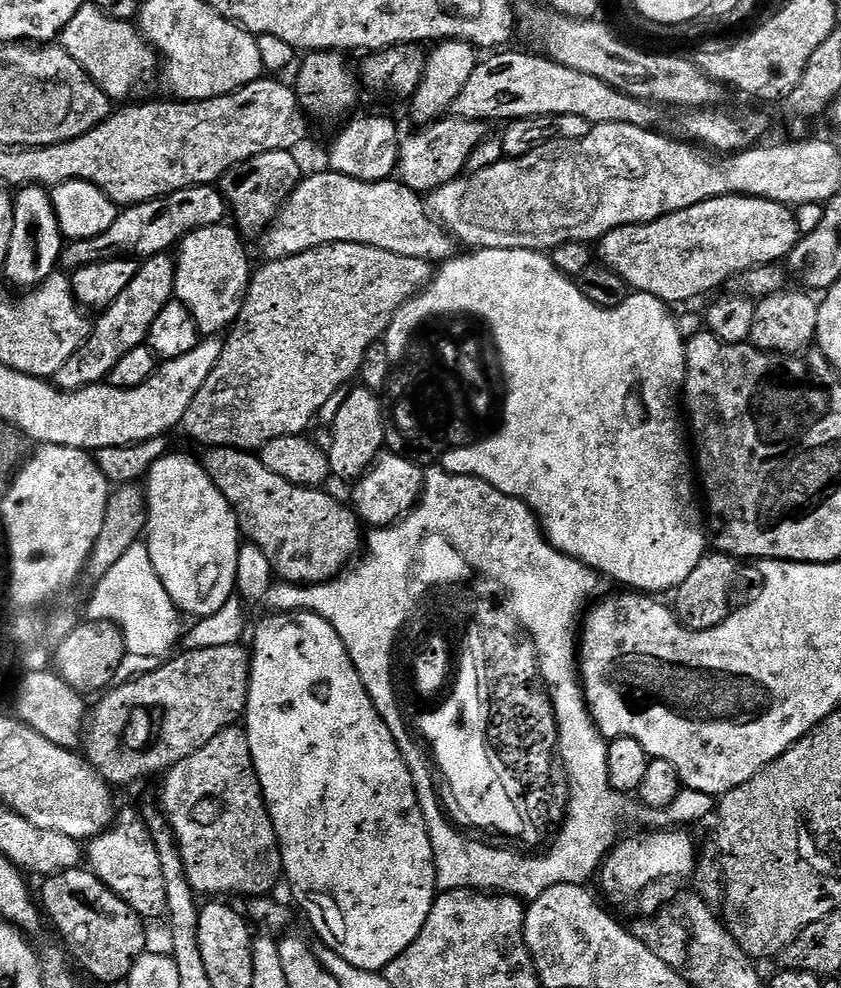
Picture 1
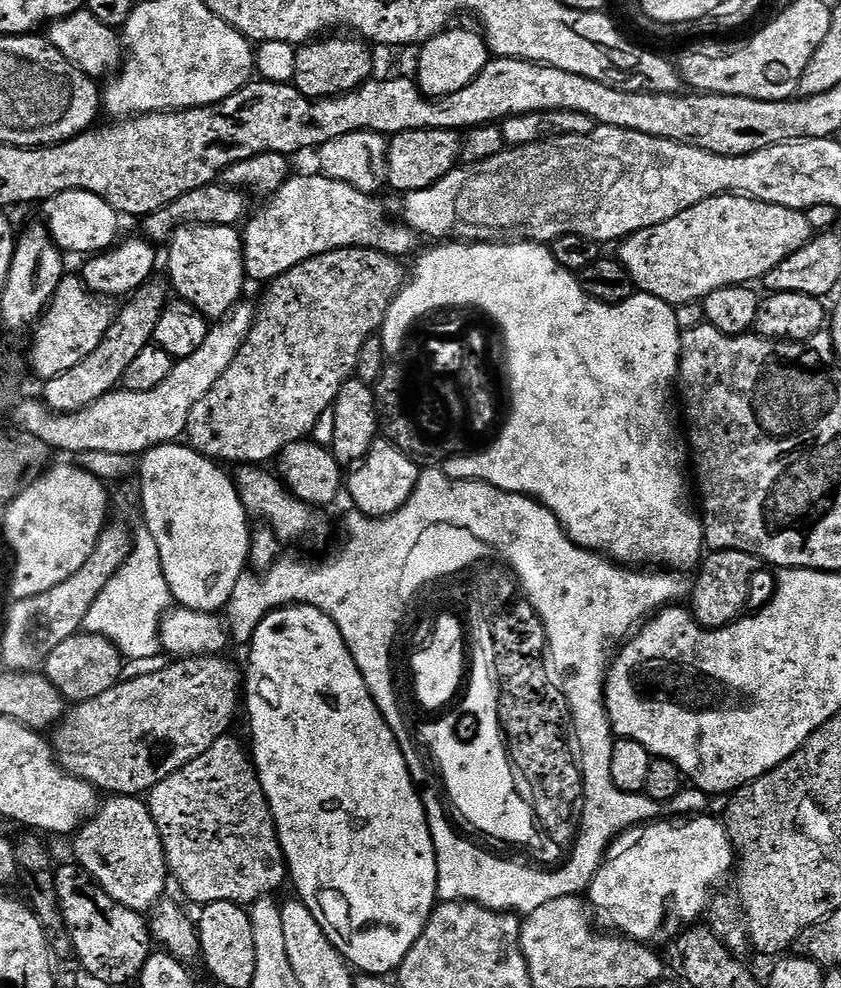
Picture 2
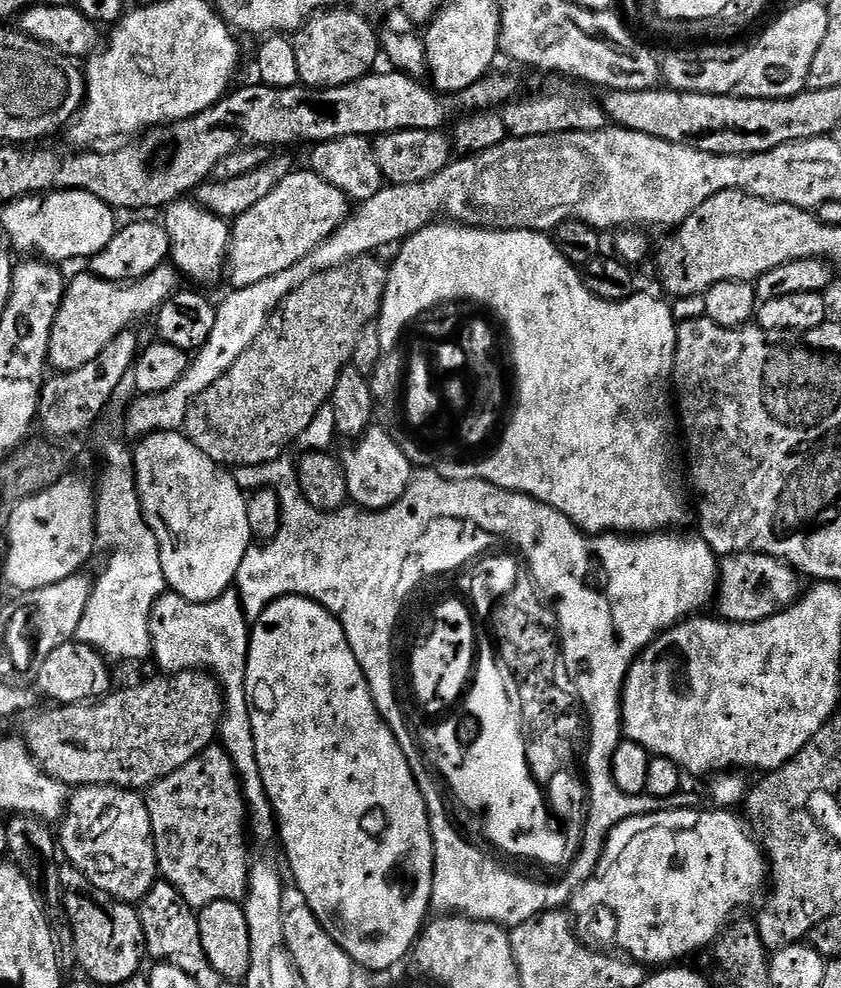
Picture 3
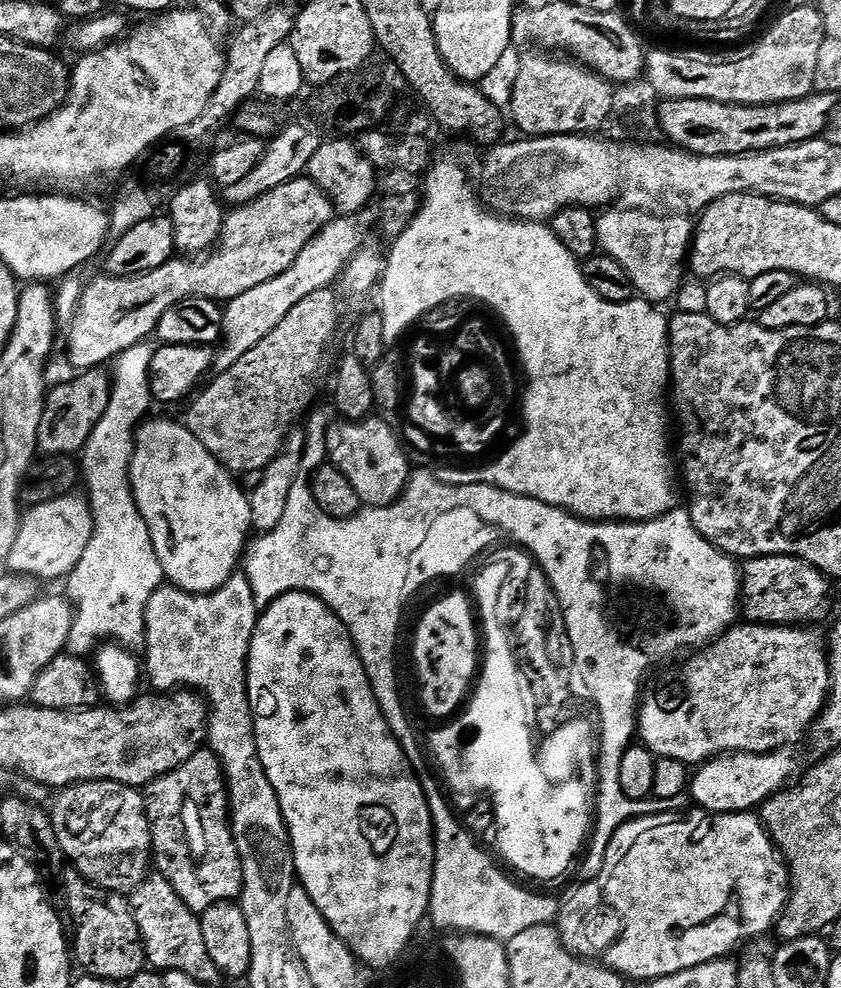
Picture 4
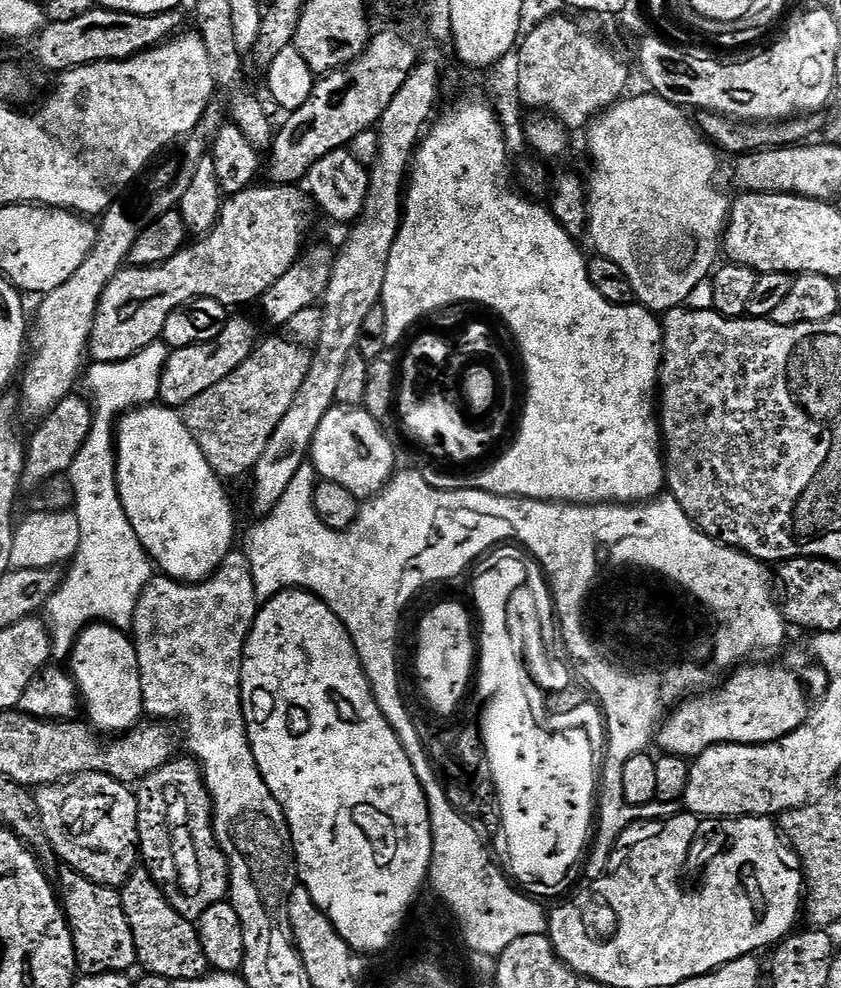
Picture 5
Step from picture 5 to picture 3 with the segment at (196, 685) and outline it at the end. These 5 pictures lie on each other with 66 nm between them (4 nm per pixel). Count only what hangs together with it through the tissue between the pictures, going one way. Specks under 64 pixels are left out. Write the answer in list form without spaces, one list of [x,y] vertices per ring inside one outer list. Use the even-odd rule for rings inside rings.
[[[168,590],[158,598],[150,618],[152,656],[161,673],[203,670],[216,677],[224,689],[224,719],[220,722],[219,739],[228,752],[243,783],[250,817],[250,836],[260,844],[276,844],[278,821],[268,801],[266,786],[258,770],[258,754],[254,746],[252,708],[248,705],[246,666],[250,621],[235,590],[224,592],[210,602],[190,602]]]

